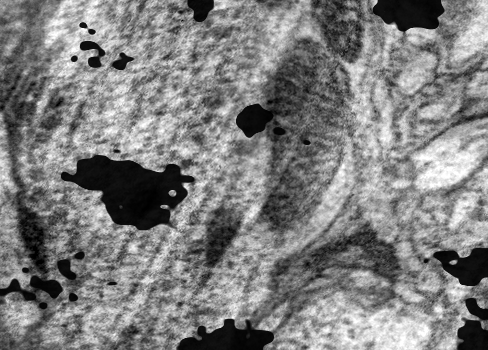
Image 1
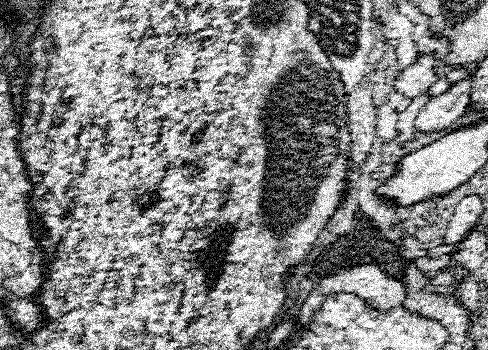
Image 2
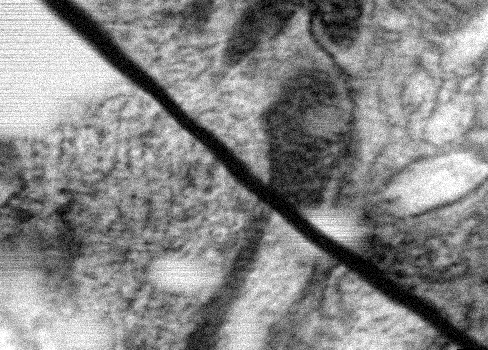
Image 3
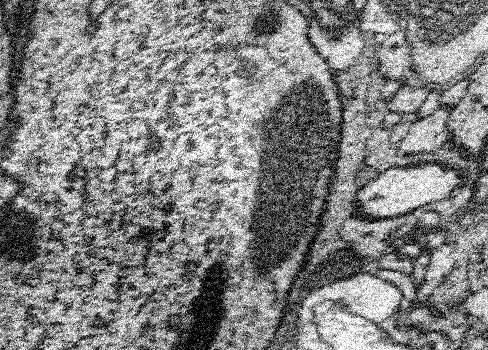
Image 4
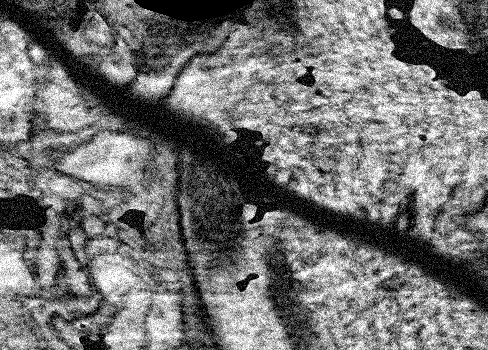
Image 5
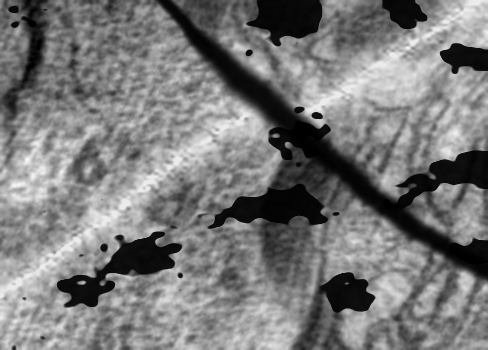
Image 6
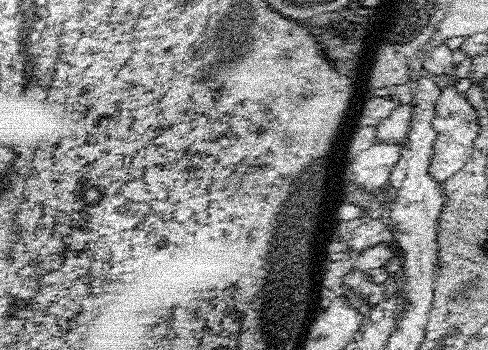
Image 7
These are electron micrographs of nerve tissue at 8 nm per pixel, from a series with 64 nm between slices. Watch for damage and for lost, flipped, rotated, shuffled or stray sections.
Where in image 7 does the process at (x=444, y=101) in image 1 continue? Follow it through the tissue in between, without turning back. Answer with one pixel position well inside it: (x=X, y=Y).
(x=373, y=166)

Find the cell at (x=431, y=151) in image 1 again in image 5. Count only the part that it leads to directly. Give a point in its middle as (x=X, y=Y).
(x=102, y=158)

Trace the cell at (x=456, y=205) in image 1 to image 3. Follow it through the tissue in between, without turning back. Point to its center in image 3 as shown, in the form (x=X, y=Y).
(x=450, y=251)

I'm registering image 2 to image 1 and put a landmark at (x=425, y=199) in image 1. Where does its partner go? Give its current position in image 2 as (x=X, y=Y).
(x=427, y=196)

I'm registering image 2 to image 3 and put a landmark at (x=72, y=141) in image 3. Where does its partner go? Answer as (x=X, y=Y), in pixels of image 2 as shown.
(x=76, y=137)

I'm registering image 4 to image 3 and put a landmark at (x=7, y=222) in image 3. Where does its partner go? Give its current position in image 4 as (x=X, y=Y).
(x=13, y=222)

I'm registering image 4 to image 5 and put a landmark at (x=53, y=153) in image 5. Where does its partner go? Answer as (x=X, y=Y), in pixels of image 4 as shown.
(x=425, y=186)

